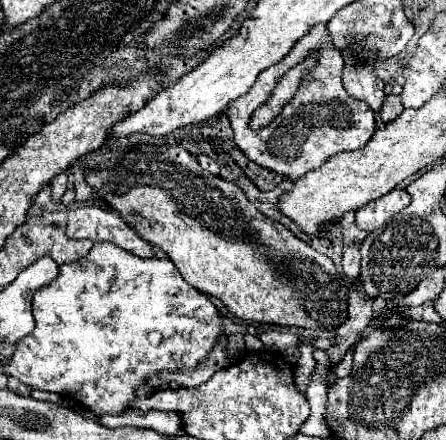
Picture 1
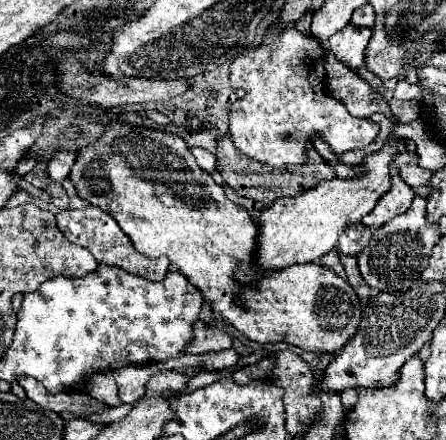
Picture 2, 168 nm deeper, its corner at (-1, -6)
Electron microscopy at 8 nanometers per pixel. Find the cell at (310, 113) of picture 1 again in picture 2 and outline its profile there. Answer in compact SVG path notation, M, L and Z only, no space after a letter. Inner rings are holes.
M268 28L262 44L236 58L230 66L230 82L234 88L244 88L246 96L236 100L230 108L230 134L238 150L242 150L248 158L258 160L268 166L302 166L306 162L306 140L310 134L320 132L322 138L332 146L334 154L344 154L348 150L358 150L368 146L378 136L378 124L366 118L354 118L340 100L334 100L326 88L326 72L324 72L324 50L318 40L310 34L302 34L296 28L276 30Z

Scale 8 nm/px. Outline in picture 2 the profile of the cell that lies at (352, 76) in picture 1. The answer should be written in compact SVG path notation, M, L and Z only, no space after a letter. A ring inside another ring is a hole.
M346 24L340 32L336 32L330 38L330 52L348 68L360 68L364 64L364 50L366 44L370 42L370 36L372 36L370 28Z

